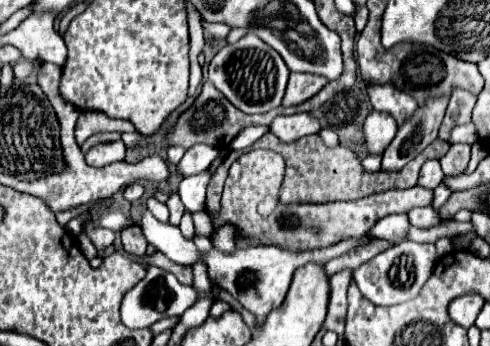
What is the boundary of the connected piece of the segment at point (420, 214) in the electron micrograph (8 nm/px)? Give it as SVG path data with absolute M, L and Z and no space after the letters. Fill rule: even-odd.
M432 206L414 208L412 212L408 212L408 218L410 218L410 224L412 224L412 226L418 226L418 228L432 228L432 226L438 226L438 224L448 222L446 218L442 220L440 210L432 208Z

